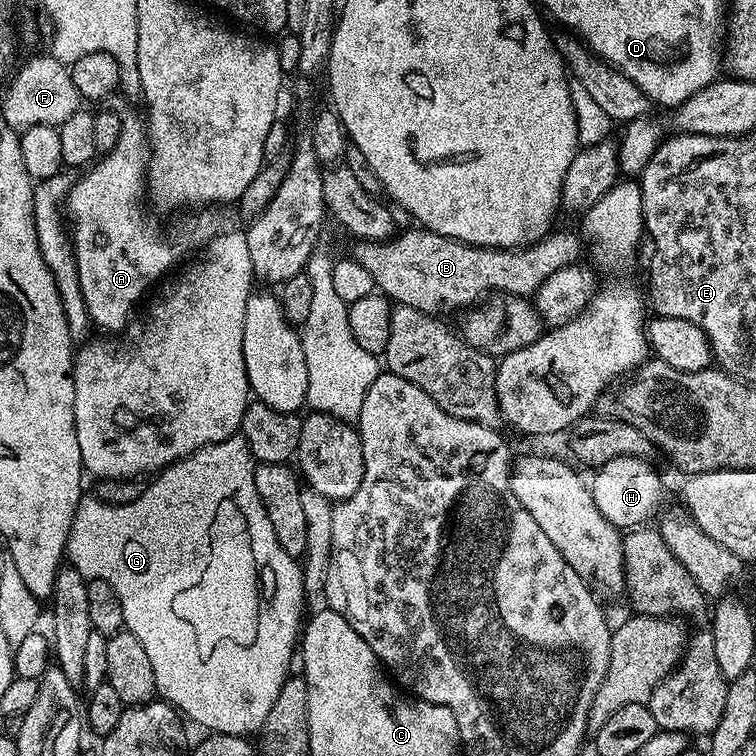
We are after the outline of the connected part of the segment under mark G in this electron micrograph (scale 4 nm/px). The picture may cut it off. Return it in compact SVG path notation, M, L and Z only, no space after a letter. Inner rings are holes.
M237 434L222 442L207 444L204 448L168 465L153 479L157 480L152 485L149 483L141 496L134 498L129 504L107 504L96 499L95 495L85 495L74 514L72 529L68 535L67 563L77 568L86 578L99 578L114 586L114 594L118 594L122 602L124 628L132 632L134 638L138 638L138 642L142 642L146 655L150 658L159 699L167 700L177 712L189 721L192 719L194 723L208 728L204 730L212 734L221 732L235 736L248 734L251 728L263 728L266 714L270 706L274 706L274 698L278 698L278 690L282 690L284 681L290 675L288 663L292 660L292 651L295 648L297 651L298 637L302 632L302 617L305 615L304 570L297 557L286 554L286 550L278 546L278 538L274 538L274 526L270 526L270 518L260 505L258 490L254 486L256 466L257 461L252 459L252 452L242 435Z

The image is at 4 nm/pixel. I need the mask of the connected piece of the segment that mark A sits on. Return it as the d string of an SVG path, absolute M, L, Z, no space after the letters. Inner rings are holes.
M144 123L140 128L126 128L118 134L118 146L110 150L103 158L97 159L83 173L81 180L73 183L68 191L66 201L66 220L70 225L72 249L76 255L78 266L78 282L82 286L82 298L86 302L88 319L93 325L101 328L104 334L119 334L128 327L133 319L132 311L136 303L148 292L148 287L155 280L160 280L172 267L177 267L176 260L183 261L191 248L203 249L215 236L225 231L226 224L216 210L200 210L197 216L192 216L180 229L176 236L159 236L150 225L144 221L140 213L140 195L146 192L146 165L148 162L148 126Z

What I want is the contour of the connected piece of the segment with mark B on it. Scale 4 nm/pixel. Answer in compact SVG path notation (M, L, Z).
M423 226L411 227L390 240L353 243L351 255L370 270L376 288L389 301L429 314L444 314L440 312L452 312L455 308L467 310L489 294L531 297L554 270L562 270L581 259L581 237L572 232L553 230L538 243L524 248L479 248L430 232Z

